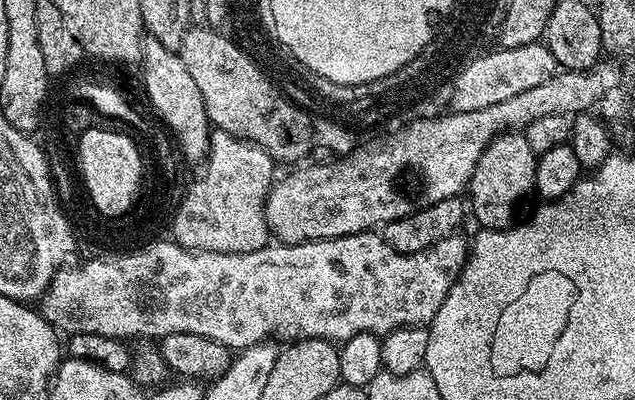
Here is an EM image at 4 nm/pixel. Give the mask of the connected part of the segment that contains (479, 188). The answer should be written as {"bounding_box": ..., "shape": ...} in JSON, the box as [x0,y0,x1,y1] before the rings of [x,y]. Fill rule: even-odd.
{"bounding_box":[467,131,538,231],"shape":[[[507,131],[494,137],[491,145],[483,149],[483,157],[479,157],[479,165],[475,165],[475,173],[471,173],[471,181],[467,188],[467,203],[471,215],[481,222],[486,231],[503,231],[514,226],[513,214],[521,203],[521,198],[528,191],[534,190],[535,165],[538,154],[533,152],[523,133]]]}

